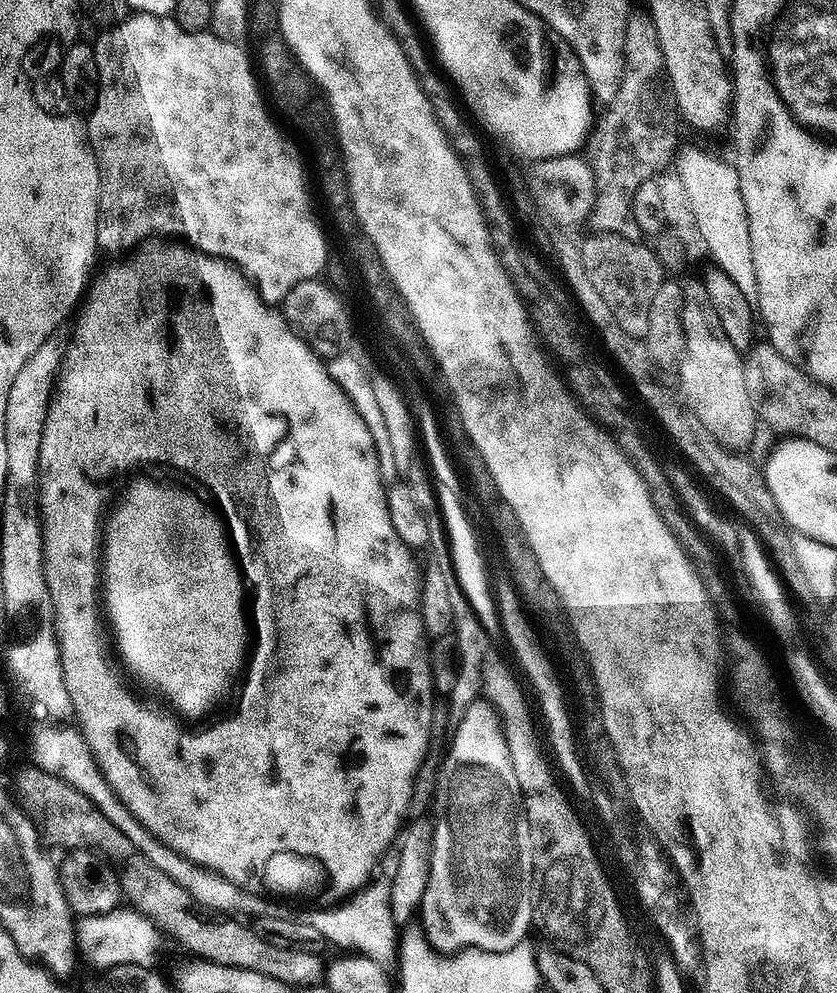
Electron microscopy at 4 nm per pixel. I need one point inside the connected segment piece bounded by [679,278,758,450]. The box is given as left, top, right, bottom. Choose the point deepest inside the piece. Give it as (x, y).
(714, 381)

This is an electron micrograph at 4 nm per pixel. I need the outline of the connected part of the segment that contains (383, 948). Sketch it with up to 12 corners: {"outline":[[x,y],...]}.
{"outline":[[387,875],[310,923],[329,945],[384,962],[394,952]]}

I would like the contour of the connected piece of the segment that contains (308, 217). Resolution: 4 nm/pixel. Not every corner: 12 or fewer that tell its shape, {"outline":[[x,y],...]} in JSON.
{"outline":[[94,47],[97,249],[181,236],[268,306],[330,247],[253,61]]}

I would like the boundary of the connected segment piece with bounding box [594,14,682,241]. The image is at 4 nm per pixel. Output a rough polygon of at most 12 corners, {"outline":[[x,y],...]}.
{"outline":[[647,14],[596,136],[594,220],[639,241],[634,192],[675,161],[681,121]]}

